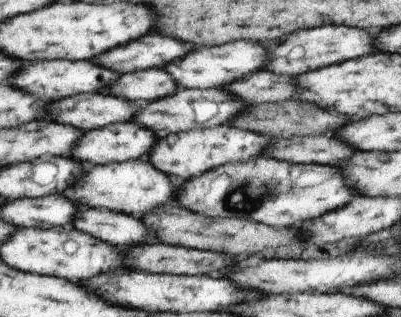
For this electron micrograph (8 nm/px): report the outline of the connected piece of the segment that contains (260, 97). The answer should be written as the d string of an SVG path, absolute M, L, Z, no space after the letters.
M264 69L225 85L224 90L248 105L282 103L293 98L296 92L292 77Z

